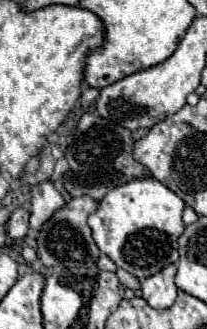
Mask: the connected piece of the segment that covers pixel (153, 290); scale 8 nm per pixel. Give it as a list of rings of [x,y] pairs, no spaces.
[[[169,265],[169,267],[161,269],[159,273],[155,273],[153,277],[147,277],[141,283],[143,299],[151,307],[155,307],[155,309],[167,309],[167,307],[171,307],[175,303],[175,299],[177,299],[175,273],[177,273],[177,267]]]

